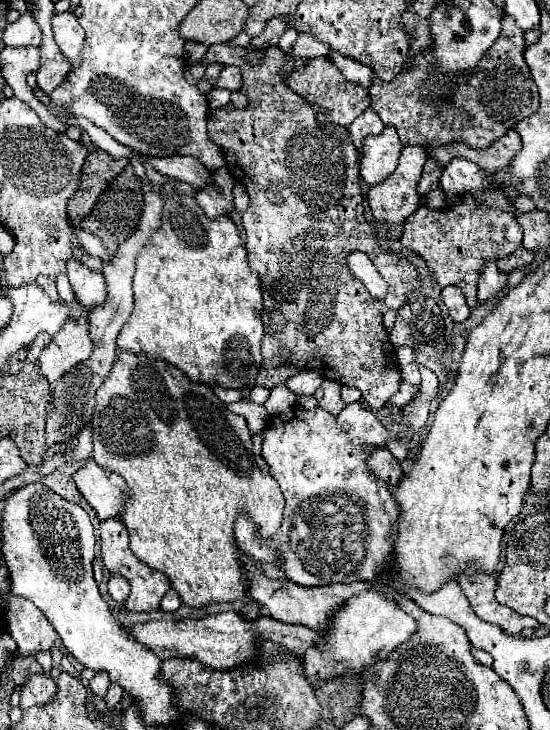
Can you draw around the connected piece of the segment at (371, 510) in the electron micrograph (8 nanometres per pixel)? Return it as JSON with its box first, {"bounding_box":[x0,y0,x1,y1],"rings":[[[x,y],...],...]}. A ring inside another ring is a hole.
{"bounding_box":[234,403,398,587],"rings":[[[350,403],[346,405],[336,417],[332,417],[330,413],[326,413],[322,407],[316,407],[312,411],[306,411],[306,417],[296,417],[296,411],[290,409],[286,413],[282,413],[280,417],[276,417],[276,425],[270,423],[268,427],[262,429],[262,455],[266,459],[266,463],[270,465],[272,469],[272,477],[276,477],[282,493],[284,493],[284,499],[286,499],[286,507],[284,507],[284,519],[282,519],[282,527],[280,531],[270,537],[270,539],[262,539],[260,535],[260,527],[256,523],[252,523],[250,515],[240,515],[236,517],[234,521],[234,535],[238,537],[238,549],[248,555],[250,559],[258,561],[258,563],[270,563],[270,565],[276,565],[284,571],[284,575],[290,579],[290,581],[296,581],[298,585],[304,585],[304,587],[312,587],[312,585],[330,585],[330,583],[354,583],[354,581],[374,581],[374,577],[378,573],[382,573],[388,563],[390,563],[390,553],[392,553],[392,543],[396,539],[396,531],[398,531],[398,505],[394,501],[394,497],[390,495],[390,487],[380,481],[378,477],[374,477],[366,465],[366,451],[368,447],[374,447],[374,445],[384,445],[388,439],[396,439],[398,435],[386,431],[382,427],[382,423],[376,419],[374,411],[368,409],[368,407],[362,407],[360,403]],[[338,433],[342,433],[342,443],[336,443],[334,439],[338,437]]]}

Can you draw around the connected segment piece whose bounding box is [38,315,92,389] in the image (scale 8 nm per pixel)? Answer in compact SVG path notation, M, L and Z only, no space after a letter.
M84 315L82 319L66 319L66 323L62 325L62 329L52 337L52 343L48 343L42 353L40 353L40 371L46 375L50 387L54 389L56 381L66 373L70 371L76 363L84 361L90 357L90 351L92 351L92 345L90 345L90 337L88 337L88 317Z

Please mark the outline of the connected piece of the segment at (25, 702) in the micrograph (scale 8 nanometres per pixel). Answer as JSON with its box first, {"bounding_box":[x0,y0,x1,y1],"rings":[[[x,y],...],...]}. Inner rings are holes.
{"bounding_box":[20,673,56,709],"rings":[[[34,673],[28,677],[26,683],[22,683],[20,691],[20,709],[46,703],[56,693],[56,683],[46,673]]]}

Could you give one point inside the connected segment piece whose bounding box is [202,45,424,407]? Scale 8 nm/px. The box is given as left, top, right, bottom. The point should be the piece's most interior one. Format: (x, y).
(305, 215)

